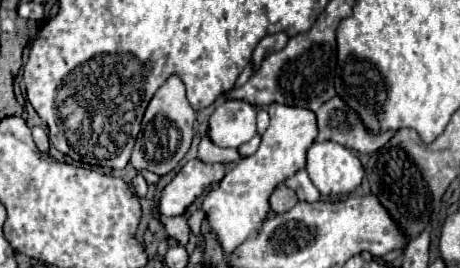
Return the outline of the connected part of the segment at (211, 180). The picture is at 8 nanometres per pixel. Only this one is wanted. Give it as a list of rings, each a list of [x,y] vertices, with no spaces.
[[[200,159],[188,161],[164,187],[158,211],[166,217],[182,215],[206,191],[206,187],[220,183],[224,175],[226,169],[222,163],[208,165]]]

